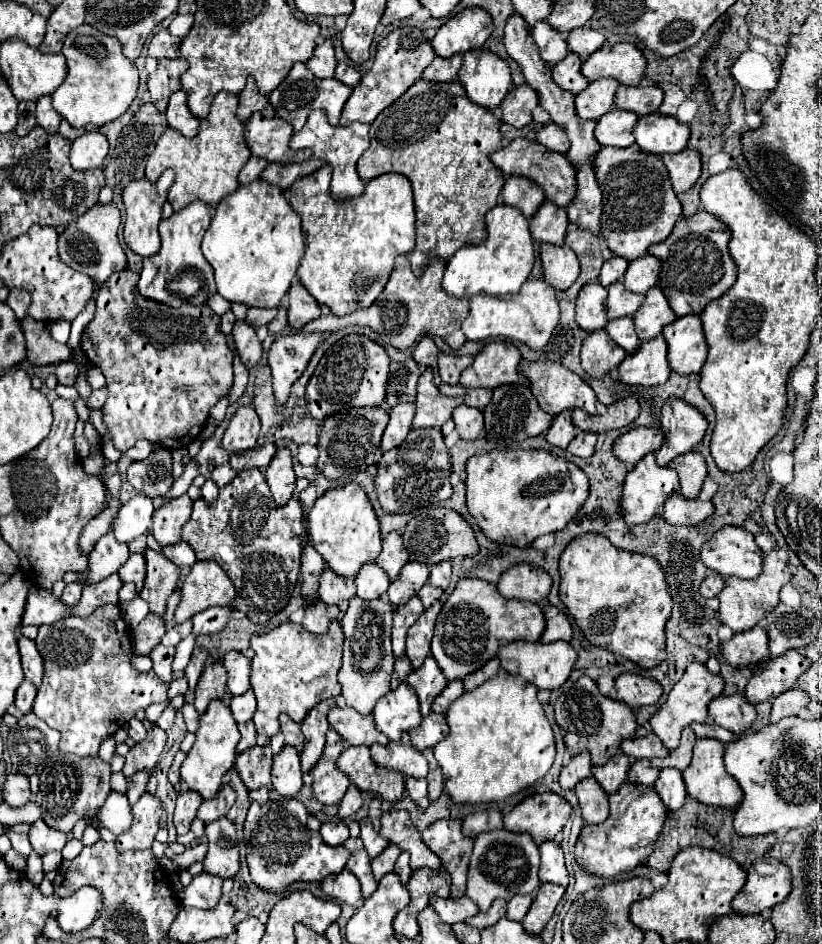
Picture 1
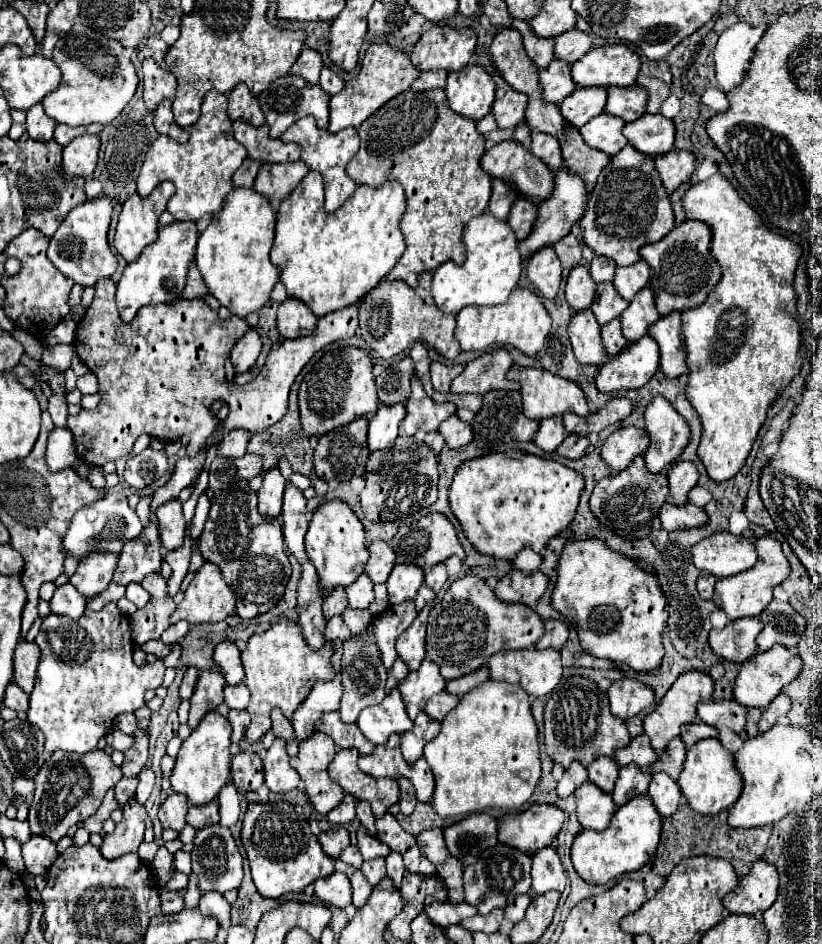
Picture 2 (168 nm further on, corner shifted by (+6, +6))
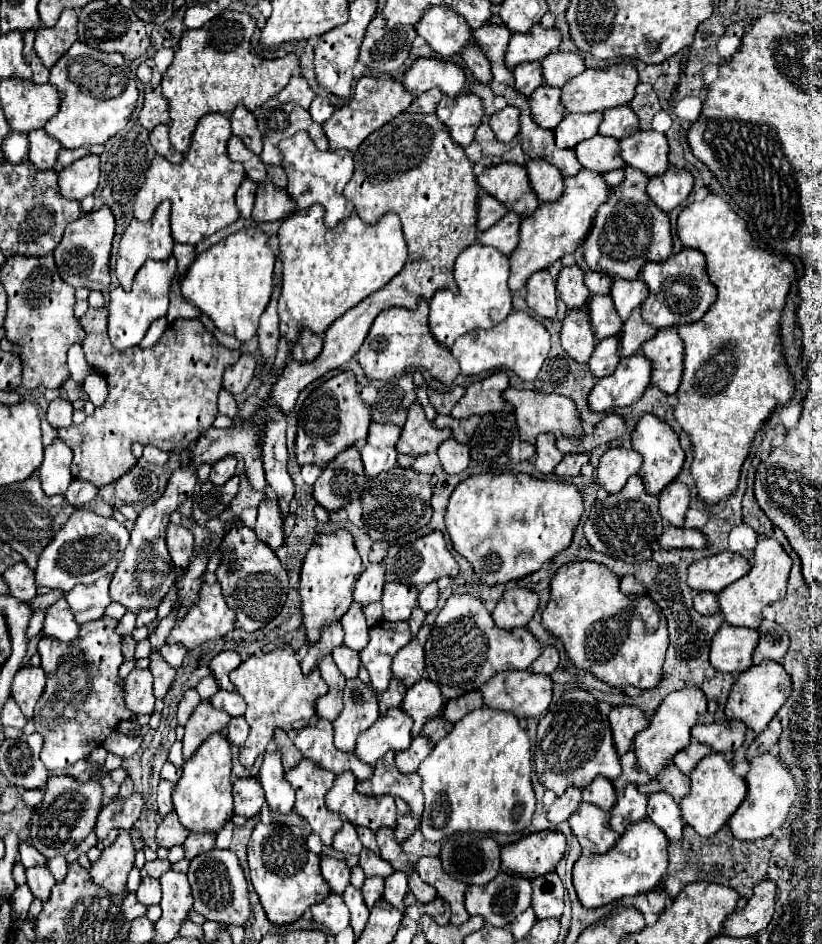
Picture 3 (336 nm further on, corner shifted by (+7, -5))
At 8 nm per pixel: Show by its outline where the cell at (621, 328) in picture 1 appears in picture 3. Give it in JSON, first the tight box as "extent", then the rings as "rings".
{"extent":[589,337,619,377],"rings":[[[609,337],[609,339],[603,339],[597,343],[595,347],[595,353],[589,361],[589,369],[593,371],[595,377],[605,377],[605,375],[611,375],[619,363],[619,353],[617,353],[617,347],[619,347],[619,339],[617,337]]]}

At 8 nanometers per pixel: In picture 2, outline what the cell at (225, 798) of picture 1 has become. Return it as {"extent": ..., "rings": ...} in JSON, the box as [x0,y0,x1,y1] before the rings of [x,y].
{"extent":[186,800,218,830],"rings":[[[214,800],[212,804],[206,804],[206,806],[190,806],[186,822],[194,830],[218,824],[218,800]]]}

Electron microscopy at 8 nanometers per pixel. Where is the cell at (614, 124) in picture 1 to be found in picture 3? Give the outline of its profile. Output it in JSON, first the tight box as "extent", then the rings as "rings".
{"extent":[575,135,623,171],"rings":[[[595,135],[591,139],[581,141],[575,147],[577,159],[585,169],[591,171],[613,171],[613,169],[621,169],[623,167],[623,159],[619,153],[619,141],[607,135]]]}

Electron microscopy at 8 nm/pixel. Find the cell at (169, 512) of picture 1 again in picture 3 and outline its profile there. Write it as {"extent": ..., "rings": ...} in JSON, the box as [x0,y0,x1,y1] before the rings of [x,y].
{"extent":[167,523,193,571],"rings":[[[169,523],[167,527],[167,549],[173,559],[173,565],[183,571],[193,557],[193,533],[183,525]]]}

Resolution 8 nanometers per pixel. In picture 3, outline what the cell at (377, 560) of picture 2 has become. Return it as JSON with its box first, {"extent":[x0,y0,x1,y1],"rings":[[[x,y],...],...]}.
{"extent":[353,563,385,605],"rings":[[[371,563],[365,567],[361,577],[355,583],[353,599],[361,605],[369,605],[381,599],[385,585],[385,567],[381,563]]]}

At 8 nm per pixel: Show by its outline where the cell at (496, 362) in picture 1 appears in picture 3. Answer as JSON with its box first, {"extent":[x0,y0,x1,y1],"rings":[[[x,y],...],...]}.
{"extent":[451,371,513,419],"rings":[[[505,371],[493,373],[483,381],[475,381],[467,387],[465,395],[453,407],[451,415],[455,419],[465,419],[471,415],[485,415],[491,411],[511,411],[513,407],[503,399],[503,391],[509,385]]]}

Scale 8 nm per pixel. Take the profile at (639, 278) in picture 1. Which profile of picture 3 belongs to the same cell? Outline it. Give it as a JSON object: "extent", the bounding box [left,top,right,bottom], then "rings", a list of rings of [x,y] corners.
{"extent":[611,279,649,321],"rings":[[[617,279],[613,283],[611,297],[613,297],[619,317],[625,321],[631,315],[631,311],[647,299],[647,293],[649,289],[647,289],[647,283],[643,283],[643,279],[635,279],[635,281]]]}

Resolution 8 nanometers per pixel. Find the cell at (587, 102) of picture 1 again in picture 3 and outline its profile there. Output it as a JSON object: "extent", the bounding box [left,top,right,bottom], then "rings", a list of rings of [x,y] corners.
{"extent":[555,113,603,149],"rings":[[[567,113],[563,121],[555,129],[557,147],[561,149],[573,149],[583,139],[589,139],[597,133],[599,125],[603,121],[603,113]]]}

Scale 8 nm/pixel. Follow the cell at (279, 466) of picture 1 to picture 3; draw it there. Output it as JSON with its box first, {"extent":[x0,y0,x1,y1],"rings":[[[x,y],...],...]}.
{"extent":[255,499,285,551],"rings":[[[263,499],[259,503],[255,533],[273,551],[277,551],[281,547],[281,543],[285,539],[285,533],[283,533],[283,517],[281,517],[277,499]]]}

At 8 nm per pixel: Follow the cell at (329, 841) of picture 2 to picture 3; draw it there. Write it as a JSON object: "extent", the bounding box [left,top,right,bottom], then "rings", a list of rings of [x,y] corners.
{"extent":[321,855,349,893],"rings":[[[321,855],[321,875],[331,885],[333,893],[343,893],[349,885],[349,867],[345,859]]]}

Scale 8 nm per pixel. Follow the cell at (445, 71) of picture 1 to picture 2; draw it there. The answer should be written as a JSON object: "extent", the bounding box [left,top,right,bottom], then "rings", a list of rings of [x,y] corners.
{"extent":[412,70,448,92],"rings":[[[444,70],[420,72],[420,76],[412,84],[412,90],[422,92],[422,90],[432,90],[432,88],[444,88],[446,86],[446,78],[448,78],[448,72],[444,72]]]}

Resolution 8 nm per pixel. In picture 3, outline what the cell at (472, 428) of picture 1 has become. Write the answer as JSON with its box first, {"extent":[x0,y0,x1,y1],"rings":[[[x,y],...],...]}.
{"extent":[439,437,469,473],"rings":[[[453,437],[451,439],[445,439],[441,445],[439,445],[439,459],[441,459],[441,465],[447,473],[461,473],[467,469],[469,465],[469,447],[455,441]]]}

